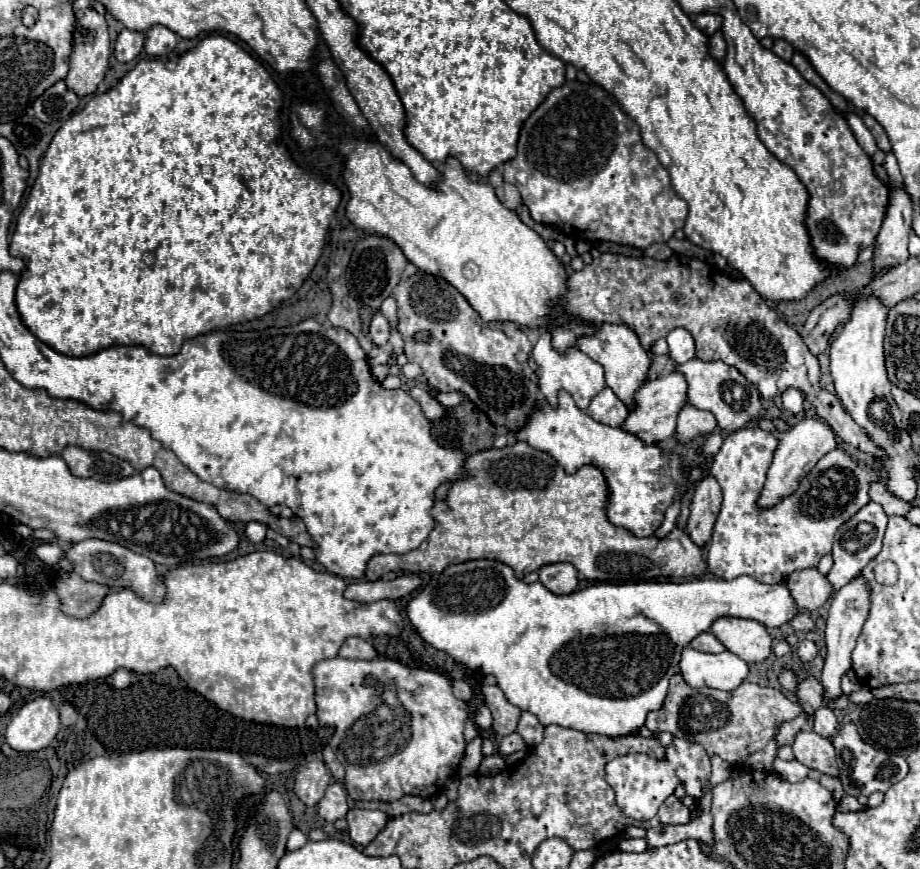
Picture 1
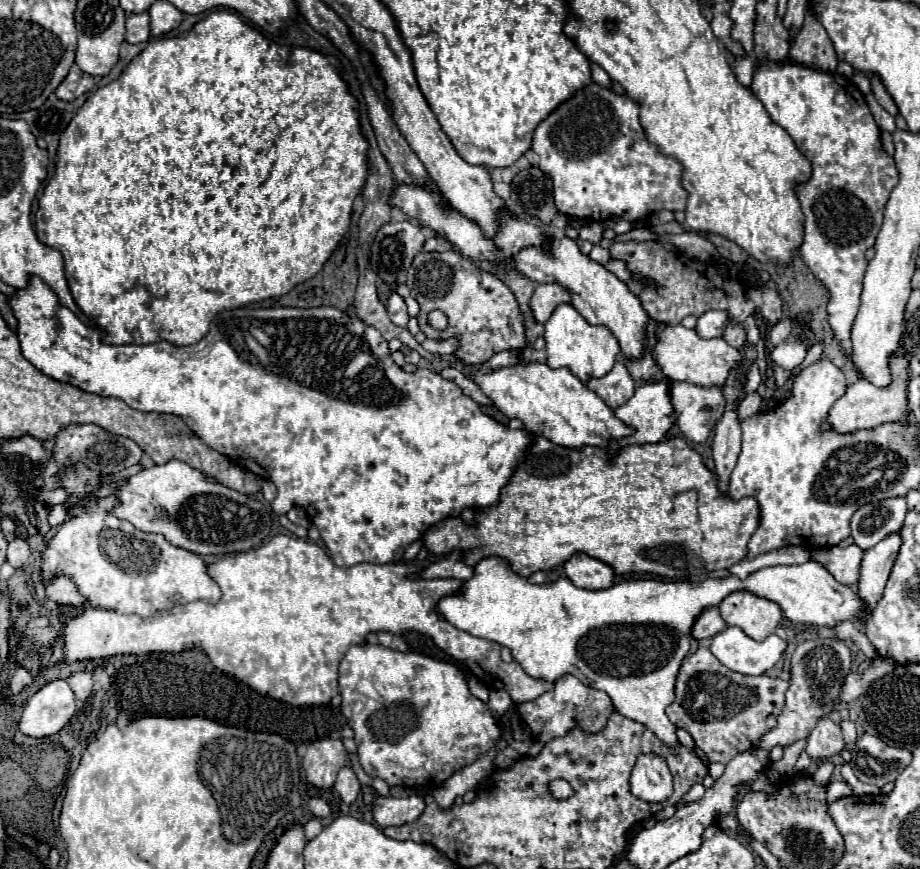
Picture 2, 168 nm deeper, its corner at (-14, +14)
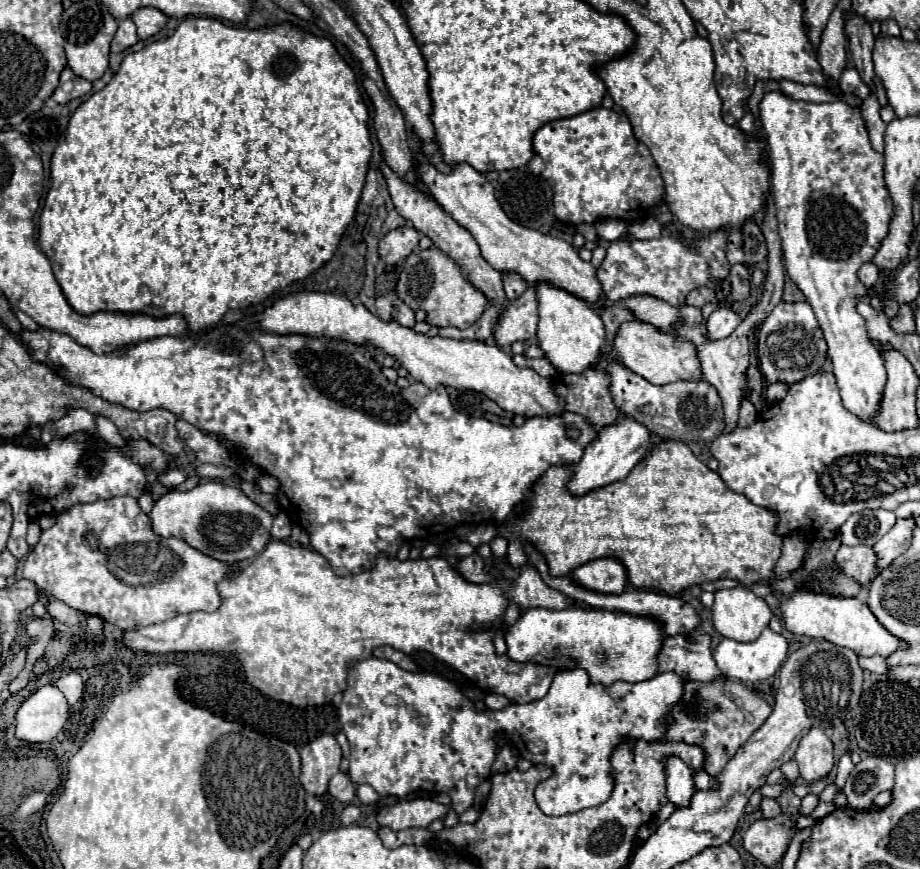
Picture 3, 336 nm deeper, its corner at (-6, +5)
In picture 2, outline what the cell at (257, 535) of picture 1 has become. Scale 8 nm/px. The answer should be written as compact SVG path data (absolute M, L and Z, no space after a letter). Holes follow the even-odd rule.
M28 275L28 285L26 285L24 289L16 289L16 293L10 297L10 307L12 307L12 311L14 311L14 317L18 319L18 341L20 341L20 347L22 347L22 355L24 355L24 357L26 357L36 369L40 369L44 375L48 375L48 377L52 377L52 379L56 379L56 381L60 381L60 383L70 383L70 385L74 385L74 387L80 387L80 389L84 389L84 391L88 391L88 393L96 393L96 395L102 395L102 397L114 397L114 399L120 399L120 401L124 401L126 405L130 405L132 409L138 409L138 411L144 411L144 413L156 411L156 413L176 415L176 417L184 419L184 423L192 429L192 433L196 433L196 437L200 437L210 449L214 449L214 451L222 453L224 457L228 457L228 459L240 463L242 467L246 467L248 471L256 473L256 475L262 477L262 479L270 479L270 481L278 487L278 497L276 497L276 501L272 501L272 511L274 511L276 515L286 513L292 505L304 507L306 513L310 515L312 523L318 527L318 531L320 531L320 535L322 535L322 541L324 541L326 547L330 549L330 557L332 557L332 561L334 561L336 565L340 565L340 567L350 567L350 565L358 565L358 563L394 563L396 559L400 561L402 555L404 555L404 549L406 549L408 545L412 545L414 541L418 541L418 539L424 535L424 531L426 531L428 527L432 527L434 523L438 523L438 521L442 521L442 519L446 519L446 517L458 517L460 511L462 511L464 507L480 509L480 507L490 507L490 505L498 503L498 493L500 493L500 489L508 483L508 479L510 479L514 467L516 467L518 461L522 459L522 455L524 455L524 451L526 451L526 447L530 445L530 439L532 439L532 433L528 433L528 431L514 431L514 429L508 429L508 427L504 427L502 423L498 423L498 421L494 421L492 417L488 417L486 413L482 413L480 407L478 407L472 399L468 399L468 397L466 397L466 395L464 395L464 393L462 393L452 381L442 379L438 373L434 373L434 371L430 371L430 369L416 369L414 373L404 373L404 371L392 361L390 351L388 351L388 341L380 335L378 329L374 329L372 325L366 325L366 323L360 321L358 317L348 315L348 313L344 313L344 311L338 311L338 309L334 309L334 307L314 307L314 309L294 309L294 307L248 309L248 307L240 307L240 309L232 309L232 311L222 311L220 315L216 315L216 317L220 317L220 319L214 319L214 321L212 321L208 335L206 335L200 343L190 345L190 347L176 347L176 345L170 345L170 343L166 343L166 341L158 341L158 343L152 343L152 345L106 345L106 343L100 343L100 341L98 341L98 331L84 331L82 321L80 321L72 311L68 311L68 309L58 301L56 293L52 293L52 289L50 289L40 277L36 277L36 275ZM244 331L256 331L256 333L260 333L260 339L256 339L252 333L244 337Z

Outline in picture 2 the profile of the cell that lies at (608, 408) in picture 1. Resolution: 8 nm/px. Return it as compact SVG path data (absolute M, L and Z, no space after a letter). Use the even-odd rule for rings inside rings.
M618 361L612 367L612 371L606 373L604 377L590 379L588 389L592 389L598 397L602 397L610 409L618 409L634 395L636 385L634 385L632 375L624 367L624 363Z

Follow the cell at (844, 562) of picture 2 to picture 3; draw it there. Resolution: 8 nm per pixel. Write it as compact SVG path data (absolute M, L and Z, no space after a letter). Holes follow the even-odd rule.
M840 546L836 564L846 576L856 578L862 586L868 586L876 576L876 552L870 546Z

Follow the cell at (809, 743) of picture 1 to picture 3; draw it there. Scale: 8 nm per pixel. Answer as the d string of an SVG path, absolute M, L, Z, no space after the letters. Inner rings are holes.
M812 728L798 744L794 760L800 766L800 776L806 782L826 778L834 766L834 748L830 738L820 728Z

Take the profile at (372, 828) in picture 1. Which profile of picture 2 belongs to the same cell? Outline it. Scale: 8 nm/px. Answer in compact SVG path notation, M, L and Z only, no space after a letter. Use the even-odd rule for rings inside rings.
M410 795L410 797L376 797L374 805L372 805L372 813L374 813L374 821L384 829L390 825L404 825L414 821L424 809L424 799L418 795Z

